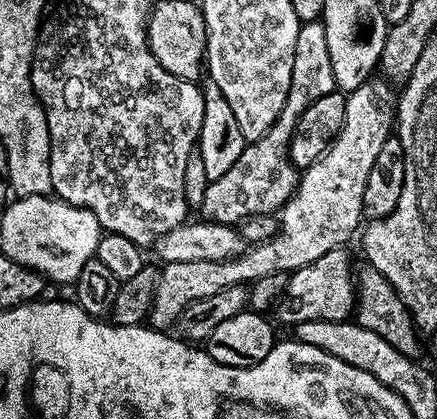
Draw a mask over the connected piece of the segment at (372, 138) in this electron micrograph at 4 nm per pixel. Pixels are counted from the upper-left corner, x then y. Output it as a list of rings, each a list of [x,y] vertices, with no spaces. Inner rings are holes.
[[[369,82],[347,93],[342,130],[338,130],[327,154],[303,169],[295,194],[284,203],[279,213],[279,234],[272,240],[253,243],[247,251],[232,260],[170,262],[159,269],[160,277],[150,313],[151,327],[171,329],[190,302],[218,294],[218,290],[226,290],[226,286],[251,285],[253,281],[276,271],[291,274],[322,258],[322,254],[330,254],[330,250],[349,243],[347,240],[355,234],[356,227],[358,232],[364,216],[362,194],[366,194],[366,177],[378,158],[382,142],[386,142],[386,138],[394,132],[393,109],[376,108],[374,85]]]

